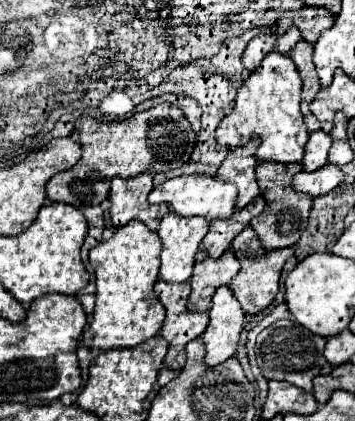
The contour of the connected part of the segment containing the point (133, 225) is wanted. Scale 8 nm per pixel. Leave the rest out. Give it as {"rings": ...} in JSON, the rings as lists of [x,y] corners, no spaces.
{"rings":[[[139,220],[127,222],[109,240],[91,248],[89,264],[95,270],[97,292],[93,320],[81,334],[83,346],[99,350],[137,346],[161,330],[165,308],[153,292],[159,272],[159,254],[159,236]]]}

